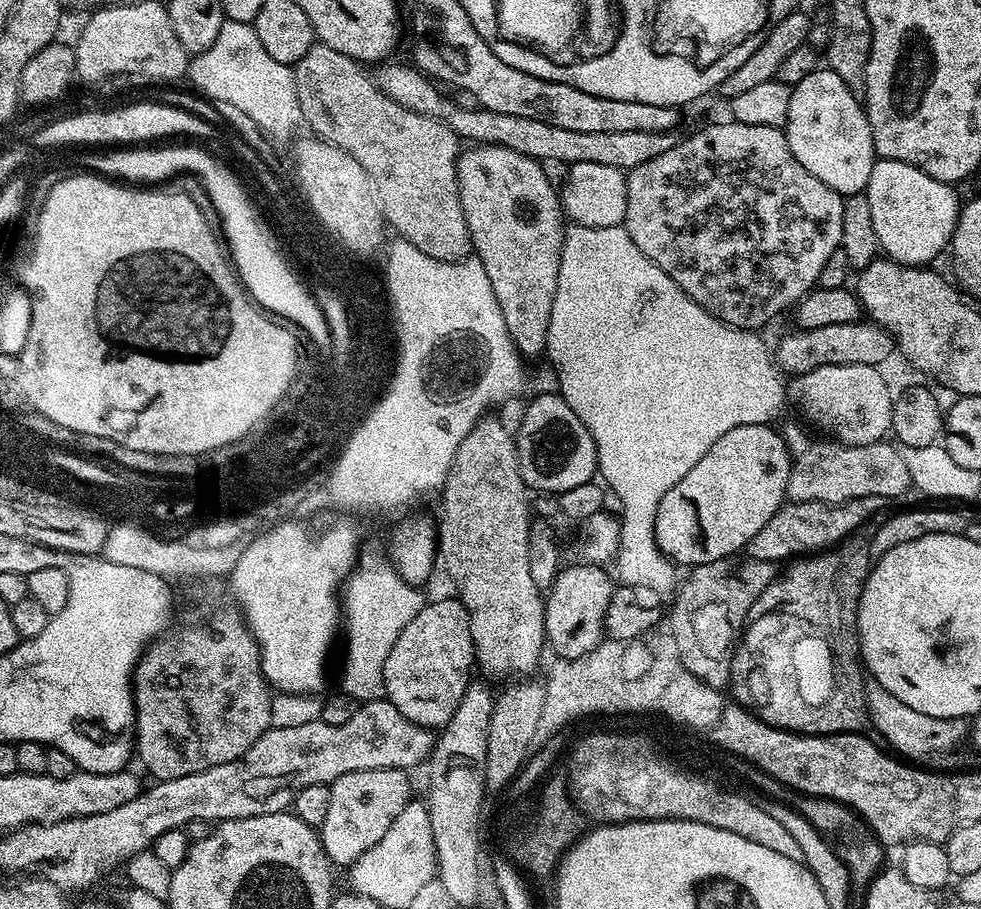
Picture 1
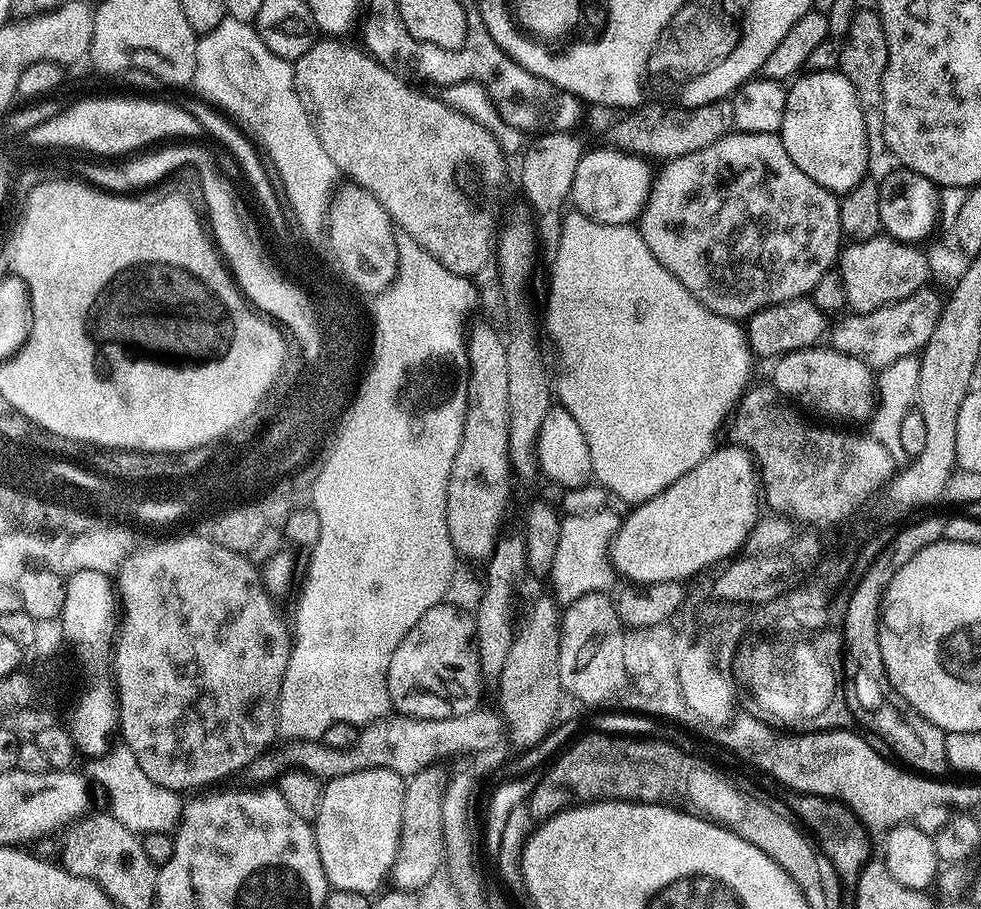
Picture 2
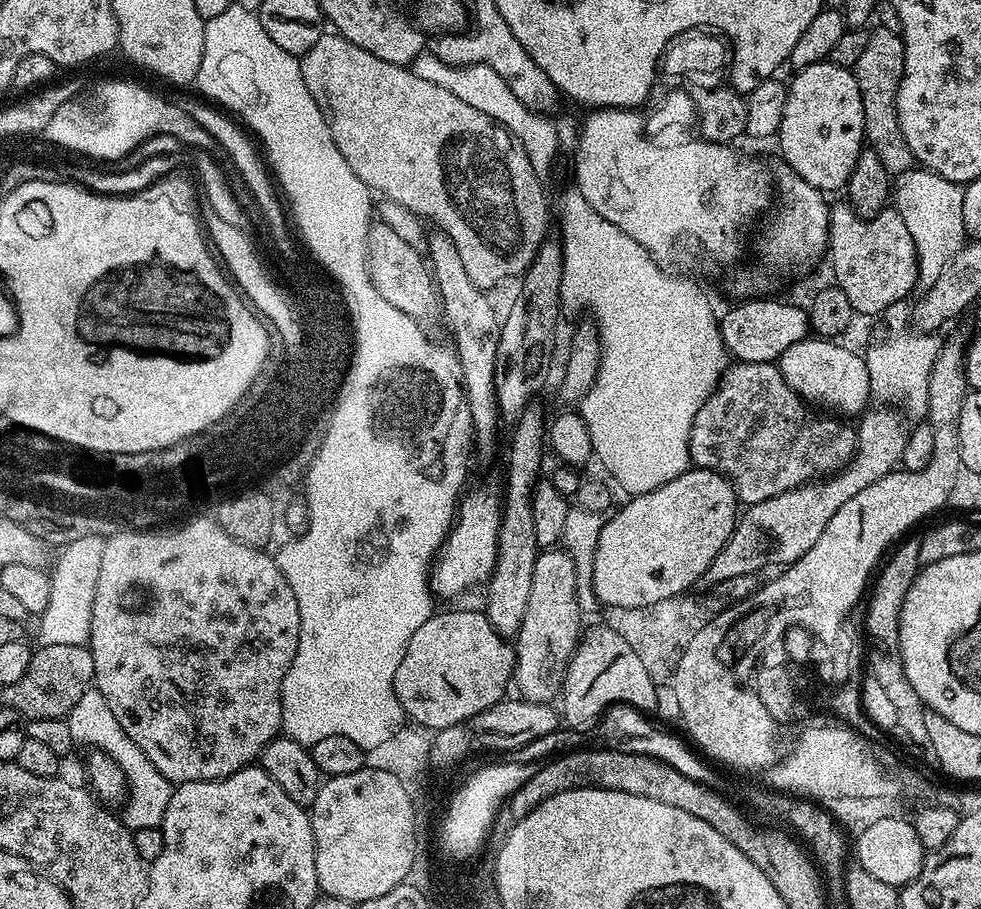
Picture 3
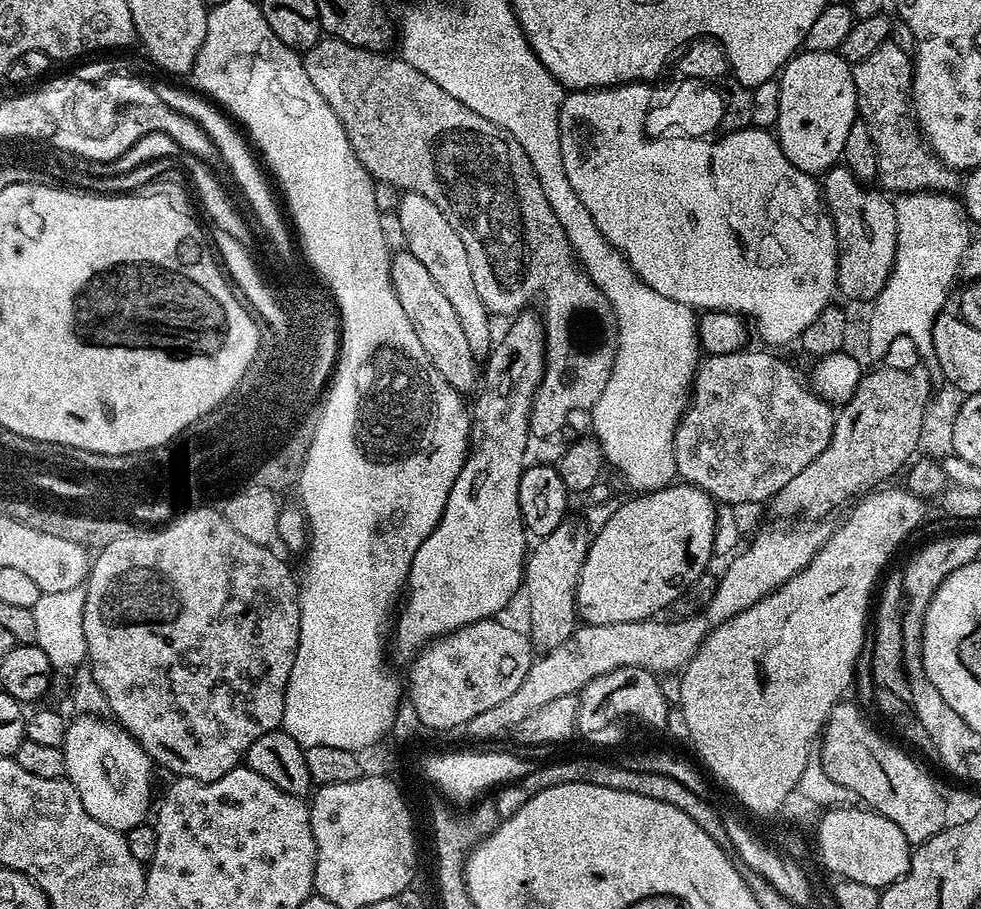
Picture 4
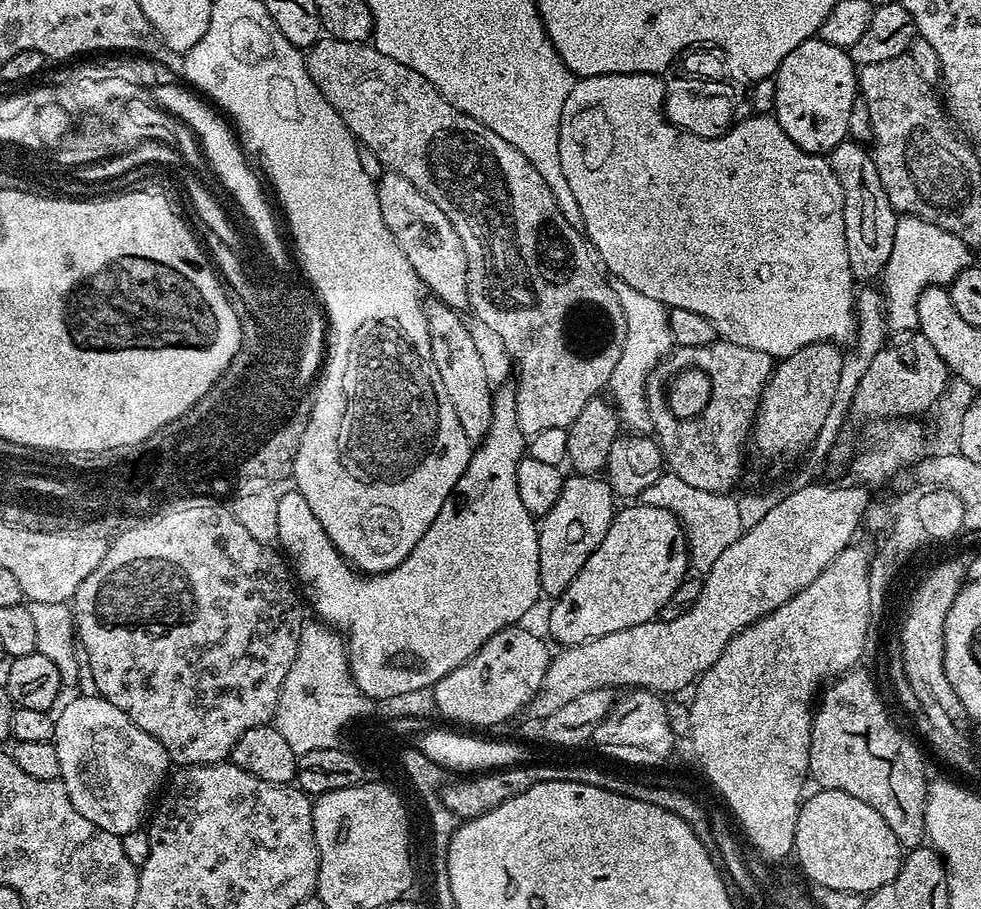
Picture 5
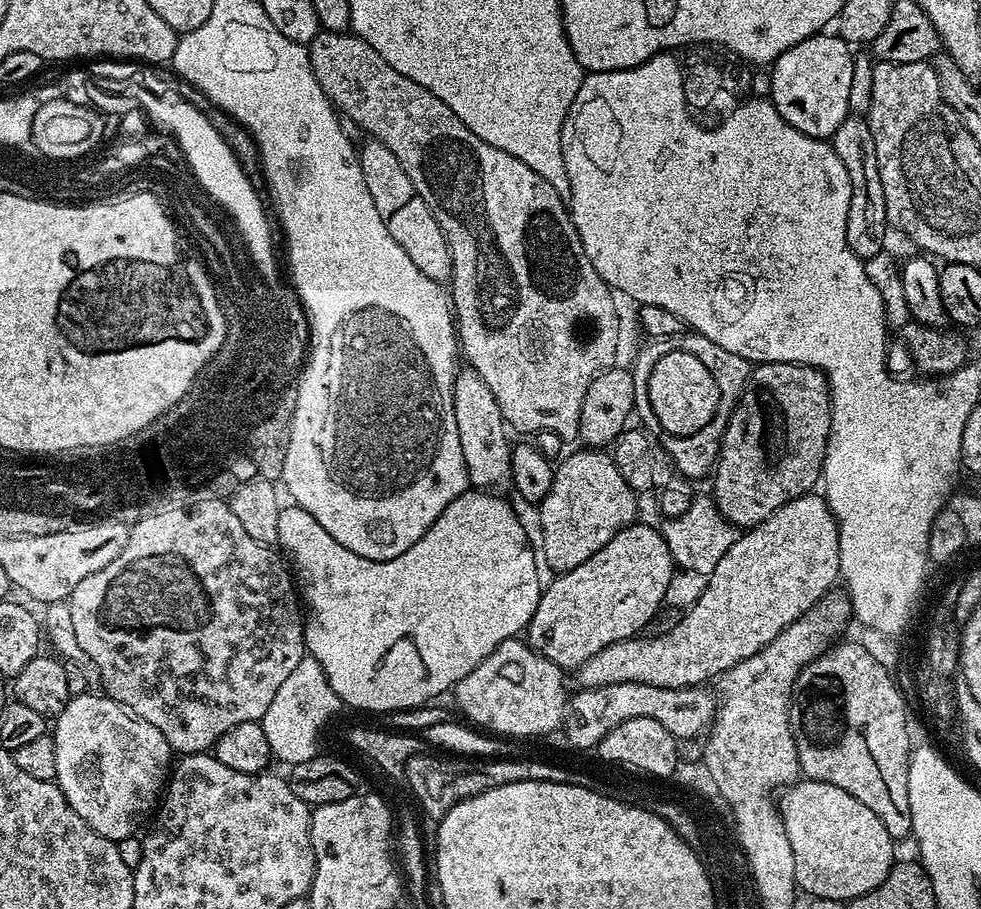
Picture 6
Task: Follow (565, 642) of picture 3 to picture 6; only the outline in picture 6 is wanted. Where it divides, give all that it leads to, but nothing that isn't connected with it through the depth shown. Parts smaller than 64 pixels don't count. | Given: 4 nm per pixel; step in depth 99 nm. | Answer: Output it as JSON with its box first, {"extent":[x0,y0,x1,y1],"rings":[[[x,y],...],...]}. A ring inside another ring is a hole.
{"extent":[538,450,637,574],"rings":[[[580,450],[584,452],[572,452],[561,464],[554,468],[554,480],[550,486],[550,492],[538,505],[540,511],[540,544],[544,547],[542,560],[553,568],[553,573],[559,574],[574,570],[574,566],[582,566],[586,558],[598,554],[614,534],[618,534],[623,528],[637,523],[636,499],[634,492],[619,473],[613,457],[604,450]]]}

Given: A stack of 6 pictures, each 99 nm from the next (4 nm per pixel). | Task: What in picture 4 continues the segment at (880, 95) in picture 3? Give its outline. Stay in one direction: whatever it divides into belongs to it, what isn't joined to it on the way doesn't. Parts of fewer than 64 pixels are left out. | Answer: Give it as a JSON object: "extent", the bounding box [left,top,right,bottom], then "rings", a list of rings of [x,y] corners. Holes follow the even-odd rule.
{"extent":[852,42,961,194],"rings":[[[889,42],[878,46],[878,50],[862,58],[862,62],[852,65],[856,110],[859,119],[870,130],[870,138],[874,138],[874,146],[878,150],[878,184],[881,189],[892,194],[952,194],[961,187],[961,177],[946,167],[929,148],[912,111],[913,63],[911,55],[903,53],[898,46]]]}

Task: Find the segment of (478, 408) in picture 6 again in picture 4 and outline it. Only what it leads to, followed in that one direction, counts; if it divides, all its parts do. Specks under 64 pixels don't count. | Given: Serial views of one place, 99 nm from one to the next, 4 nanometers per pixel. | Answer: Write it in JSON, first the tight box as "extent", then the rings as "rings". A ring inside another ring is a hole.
{"extent":[390,250,478,393],"rings":[[[400,250],[400,253],[392,256],[390,275],[390,283],[396,291],[396,307],[403,319],[405,316],[409,320],[407,323],[418,336],[418,342],[422,342],[422,350],[426,350],[426,358],[434,370],[438,370],[438,374],[442,374],[442,378],[446,378],[446,382],[454,386],[456,392],[471,393],[478,384],[478,360],[470,350],[470,342],[466,342],[466,334],[458,323],[458,314],[454,314],[454,306],[450,306],[442,290],[438,290],[426,266],[422,266],[422,262],[418,262],[418,258],[406,250]]]}

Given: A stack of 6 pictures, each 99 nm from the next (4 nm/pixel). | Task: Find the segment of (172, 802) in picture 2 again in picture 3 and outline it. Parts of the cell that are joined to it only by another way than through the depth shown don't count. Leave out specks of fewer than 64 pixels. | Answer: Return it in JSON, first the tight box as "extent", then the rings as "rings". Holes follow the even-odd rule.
{"extent":[66,686,174,831],"rings":[[[94,686],[89,687],[66,719],[70,726],[73,743],[94,746],[93,749],[110,757],[122,770],[127,786],[127,796],[124,804],[126,812],[122,814],[124,824],[131,831],[161,827],[174,786],[164,775],[158,773],[157,768],[146,757],[146,754],[134,745],[130,736],[119,725],[114,712],[110,710],[109,704],[102,698],[101,692]]]}

